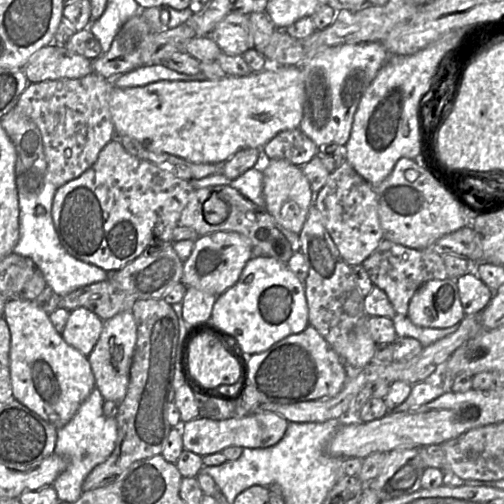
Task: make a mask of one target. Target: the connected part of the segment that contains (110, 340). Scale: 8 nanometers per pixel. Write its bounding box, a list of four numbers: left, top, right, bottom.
[88,310,137,402]

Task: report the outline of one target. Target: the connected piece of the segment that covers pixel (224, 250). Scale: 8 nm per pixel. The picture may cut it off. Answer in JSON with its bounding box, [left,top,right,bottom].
[182,231,253,296]

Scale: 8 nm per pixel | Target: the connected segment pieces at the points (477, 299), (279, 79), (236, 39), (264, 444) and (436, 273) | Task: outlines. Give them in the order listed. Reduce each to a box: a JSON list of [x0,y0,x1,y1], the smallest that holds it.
[[456,270,494,316],[109,66,304,165],[208,13,255,55],[182,411,288,457],[361,239,448,315]]

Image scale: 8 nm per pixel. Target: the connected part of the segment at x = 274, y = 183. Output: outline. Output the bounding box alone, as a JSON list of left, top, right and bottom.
[262,159,314,234]

